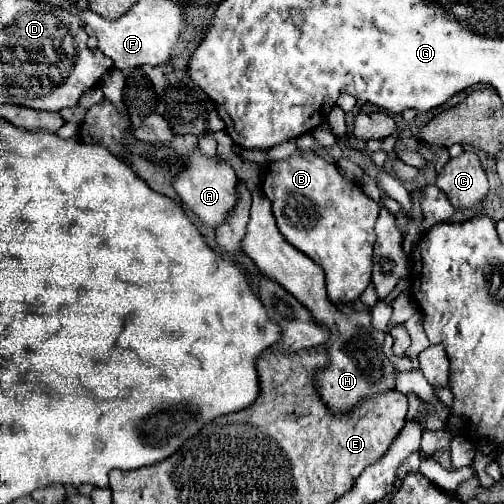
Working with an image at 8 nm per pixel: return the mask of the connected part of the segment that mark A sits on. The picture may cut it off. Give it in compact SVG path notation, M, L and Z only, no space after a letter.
M196 150L196 154L192 154L192 158L188 158L188 166L174 178L174 190L178 192L182 204L192 210L202 224L216 228L220 226L228 214L232 212L232 208L238 202L238 178L234 174L234 170L224 162L224 160L212 160L206 158L200 150Z

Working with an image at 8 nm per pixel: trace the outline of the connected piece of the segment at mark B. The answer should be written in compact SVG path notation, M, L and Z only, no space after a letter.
M296 152L288 160L272 162L262 180L262 192L272 202L282 236L322 266L328 298L334 304L358 300L370 284L372 248L376 242L374 222L380 204L368 198L358 182L342 178L334 164L322 160L314 152Z

